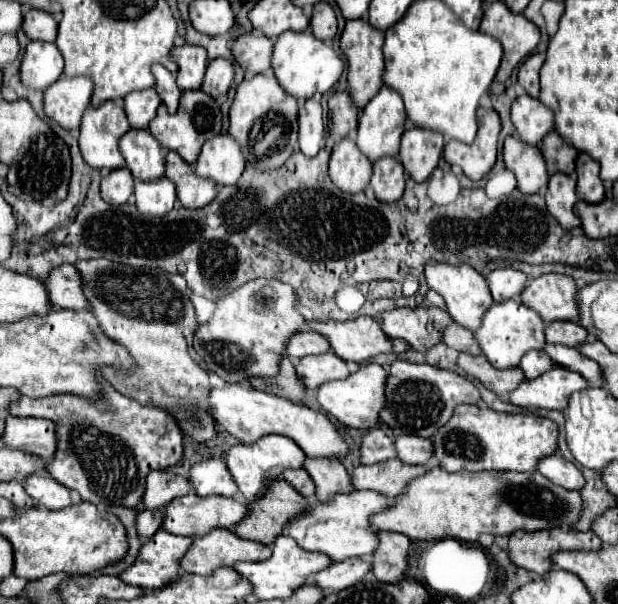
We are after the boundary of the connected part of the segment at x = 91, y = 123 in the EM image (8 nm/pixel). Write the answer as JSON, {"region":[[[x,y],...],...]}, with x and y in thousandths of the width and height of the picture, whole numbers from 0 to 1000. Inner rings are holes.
{"region":[[[170,167],[160,177],[141,177],[138,194],[131,204],[131,224],[128,224],[128,247],[134,253],[134,263],[150,280],[196,280],[202,276],[202,263],[193,250],[193,230],[199,220],[212,214],[206,190],[199,177],[193,177],[186,167]]]}

